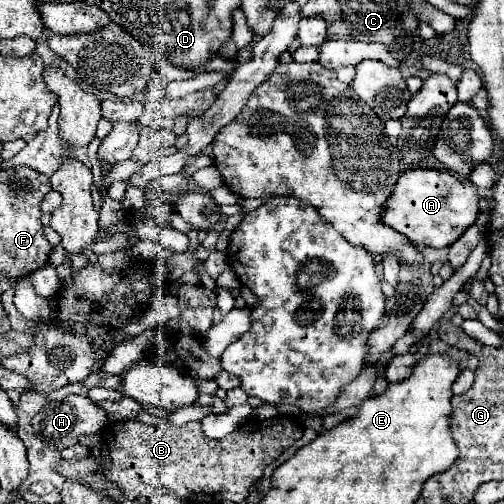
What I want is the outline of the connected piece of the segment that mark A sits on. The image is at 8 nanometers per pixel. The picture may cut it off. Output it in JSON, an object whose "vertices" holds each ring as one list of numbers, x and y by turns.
{"vertices":[[414,168,400,174,392,194,382,208,380,220,416,244,446,248,476,222,480,212,478,200,480,196,470,182,436,168]]}

